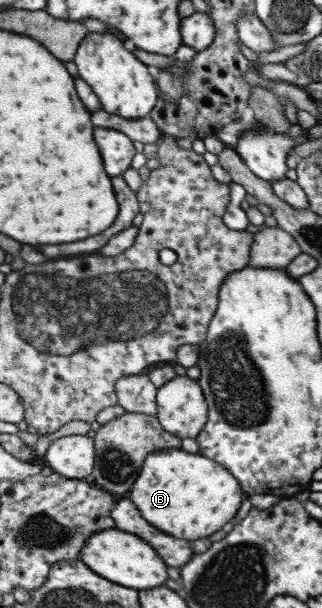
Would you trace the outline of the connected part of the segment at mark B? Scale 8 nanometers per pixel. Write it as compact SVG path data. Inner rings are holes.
M185 450L154 452L145 458L143 472L129 492L129 500L133 500L147 522L175 538L197 540L211 536L235 518L243 492L231 472L205 456L187 454Z

